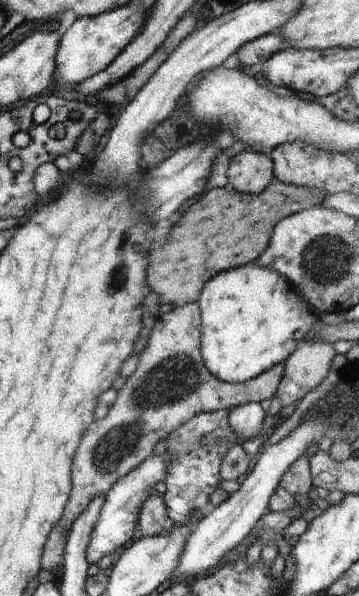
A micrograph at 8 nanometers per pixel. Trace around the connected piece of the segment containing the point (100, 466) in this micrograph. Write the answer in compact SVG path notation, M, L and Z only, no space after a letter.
M194 302L166 312L154 322L146 349L140 352L133 374L118 390L114 404L102 419L95 419L78 444L72 460L72 489L58 526L50 532L42 554L42 569L51 570L56 579L63 568L64 548L74 520L88 508L96 496L106 496L110 488L128 472L148 460L160 440L170 435L200 412L273 399L283 378L285 362L276 364L248 382L228 384L214 378L200 354L200 310Z

